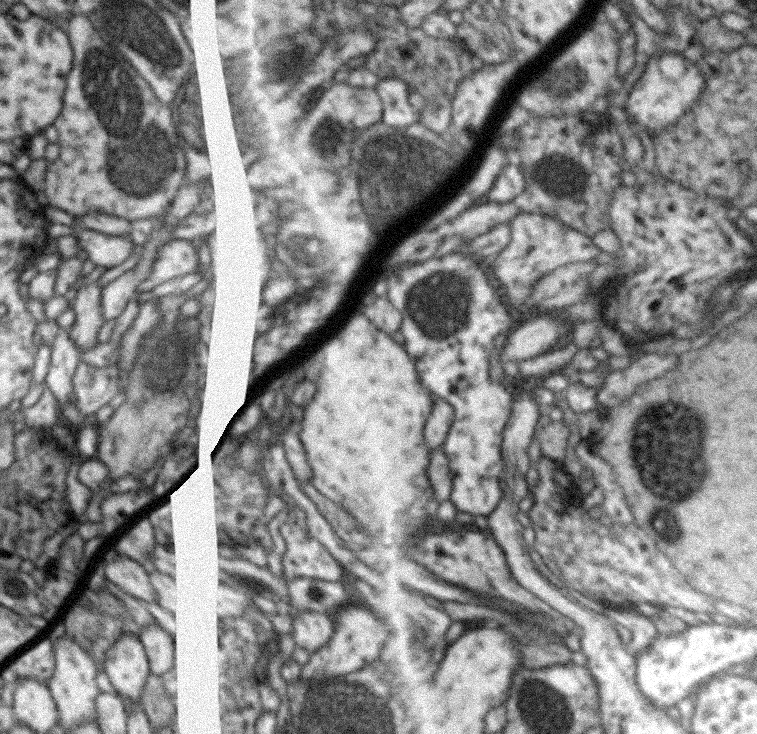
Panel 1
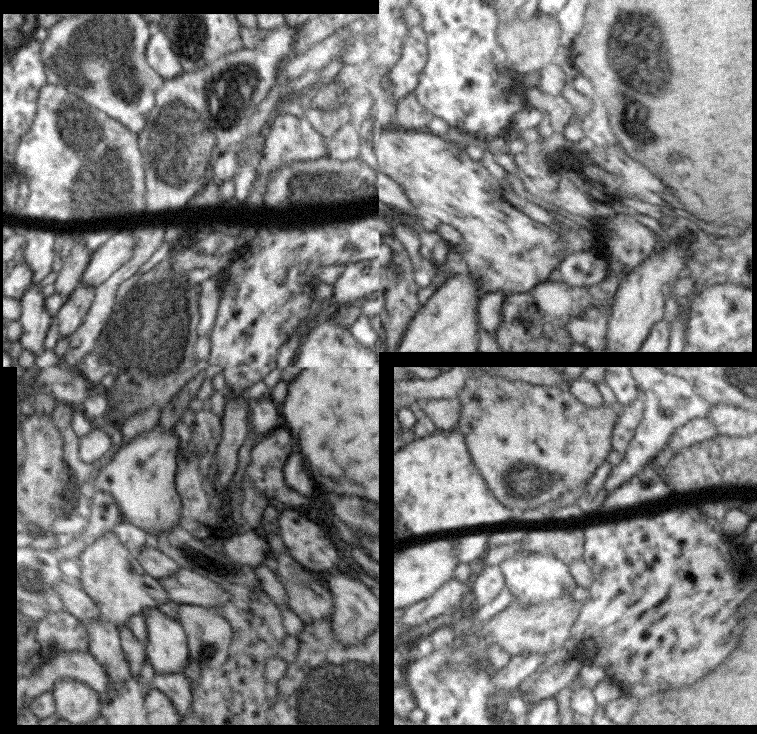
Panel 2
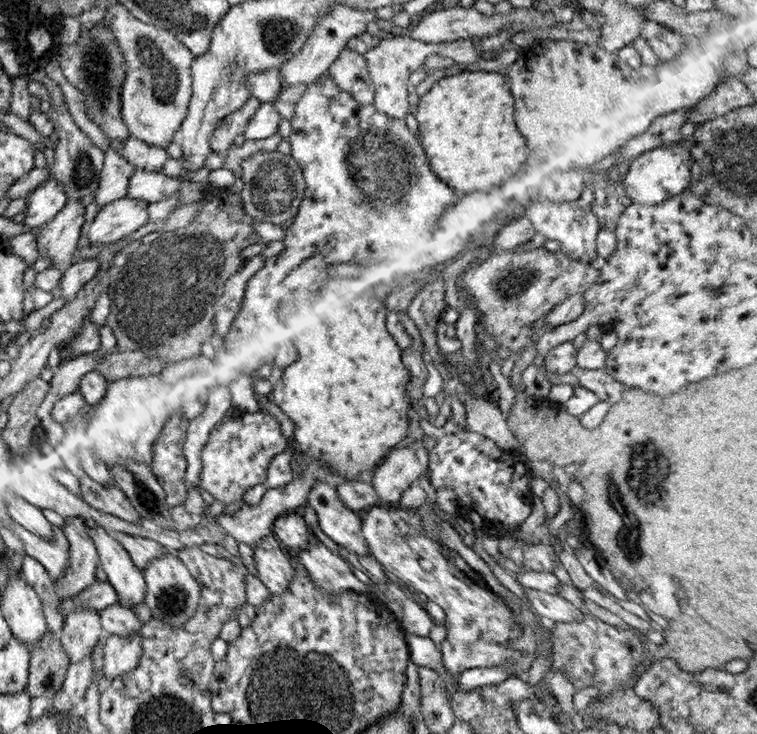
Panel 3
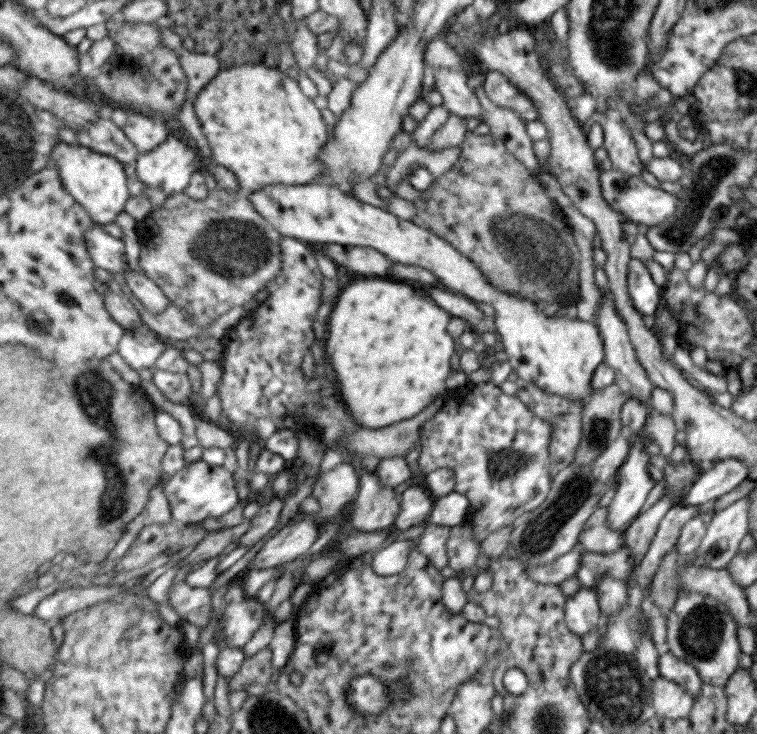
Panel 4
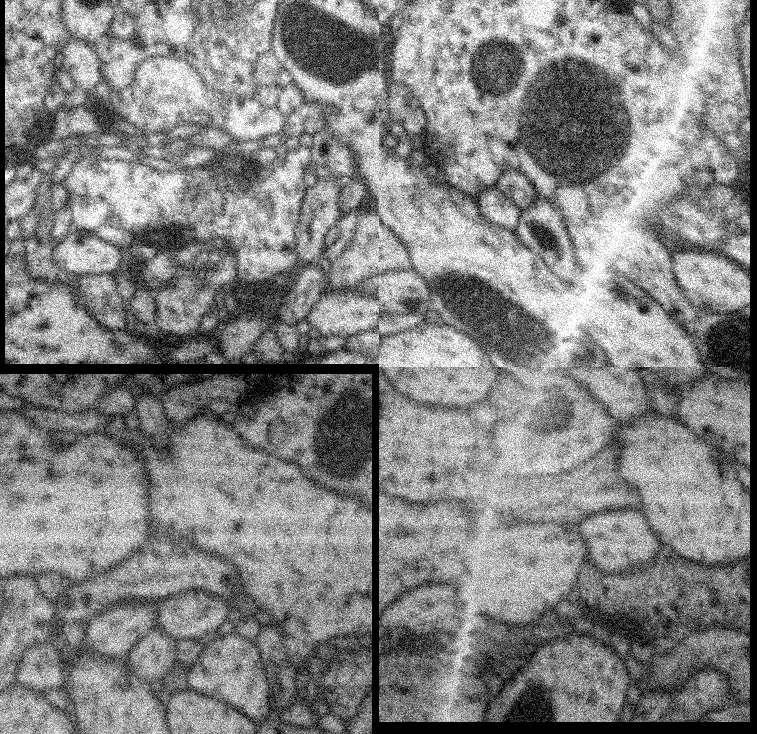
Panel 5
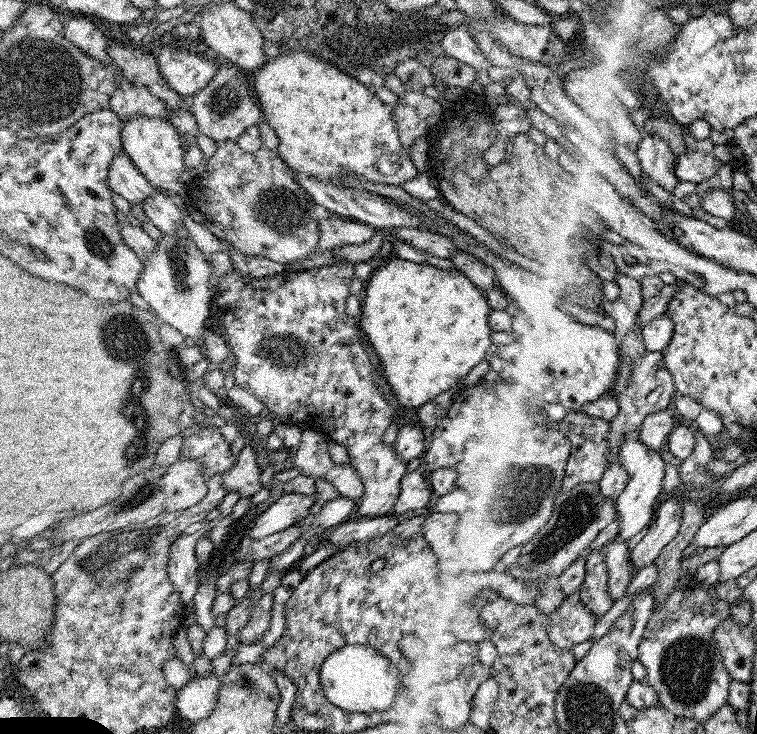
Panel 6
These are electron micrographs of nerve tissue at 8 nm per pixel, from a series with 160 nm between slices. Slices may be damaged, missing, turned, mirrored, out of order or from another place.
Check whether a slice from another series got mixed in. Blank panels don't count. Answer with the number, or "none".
5

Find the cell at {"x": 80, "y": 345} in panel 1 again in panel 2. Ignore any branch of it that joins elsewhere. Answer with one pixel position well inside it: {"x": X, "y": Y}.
{"x": 78, "y": 261}

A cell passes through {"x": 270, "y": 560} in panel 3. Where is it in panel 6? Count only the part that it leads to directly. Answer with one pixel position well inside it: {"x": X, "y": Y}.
{"x": 437, "y": 527}

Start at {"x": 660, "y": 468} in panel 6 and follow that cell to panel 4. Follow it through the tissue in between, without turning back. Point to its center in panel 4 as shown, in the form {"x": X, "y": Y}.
{"x": 635, "y": 481}

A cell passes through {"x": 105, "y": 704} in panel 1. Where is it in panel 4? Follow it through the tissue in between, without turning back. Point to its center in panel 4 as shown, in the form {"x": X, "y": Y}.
{"x": 583, "y": 613}

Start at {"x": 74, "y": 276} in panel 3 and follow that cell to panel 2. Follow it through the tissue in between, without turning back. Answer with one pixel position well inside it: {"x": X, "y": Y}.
{"x": 71, "y": 315}

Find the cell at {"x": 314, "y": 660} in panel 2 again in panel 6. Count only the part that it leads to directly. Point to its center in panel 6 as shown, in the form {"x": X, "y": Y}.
{"x": 341, "y": 602}

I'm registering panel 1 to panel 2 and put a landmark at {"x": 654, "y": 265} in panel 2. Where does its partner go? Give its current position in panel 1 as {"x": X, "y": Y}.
{"x": 678, "y": 660}

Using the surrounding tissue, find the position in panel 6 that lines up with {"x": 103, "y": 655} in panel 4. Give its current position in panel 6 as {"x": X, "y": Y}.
{"x": 96, "y": 605}

